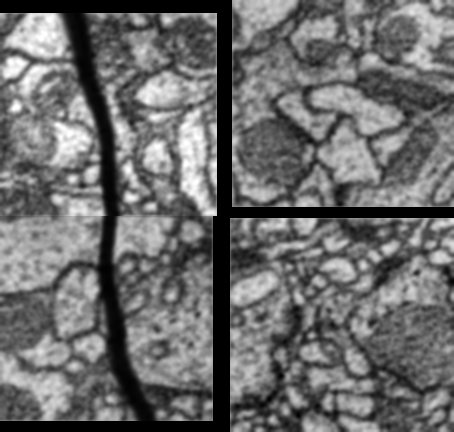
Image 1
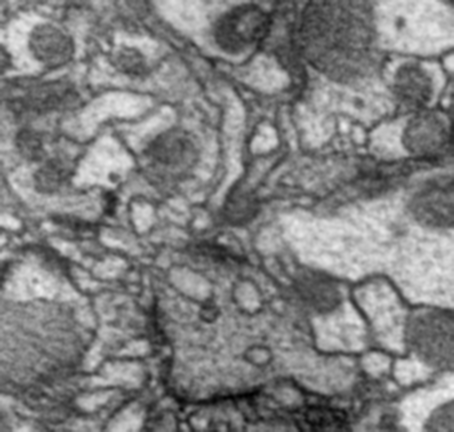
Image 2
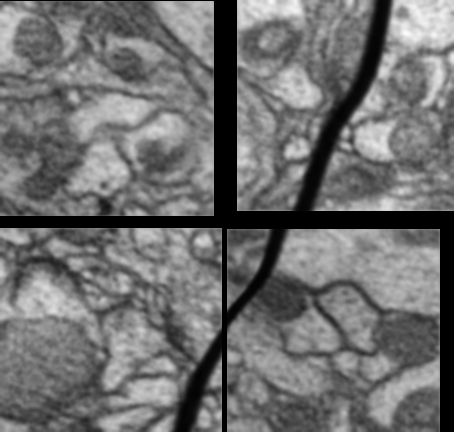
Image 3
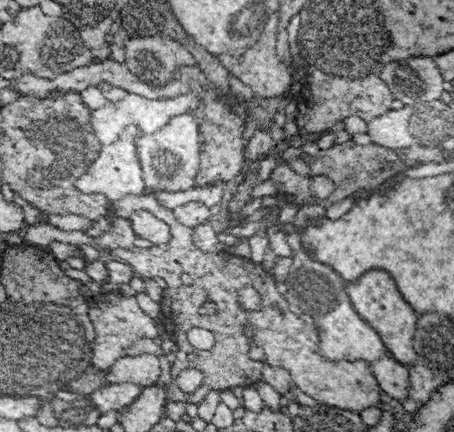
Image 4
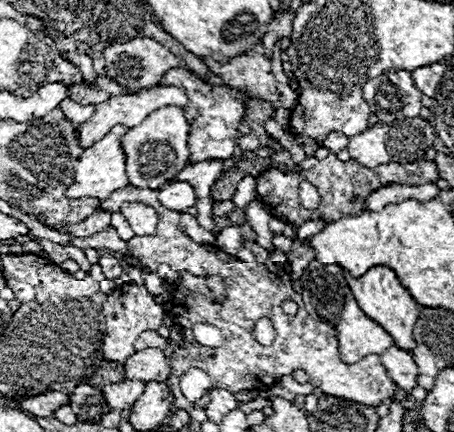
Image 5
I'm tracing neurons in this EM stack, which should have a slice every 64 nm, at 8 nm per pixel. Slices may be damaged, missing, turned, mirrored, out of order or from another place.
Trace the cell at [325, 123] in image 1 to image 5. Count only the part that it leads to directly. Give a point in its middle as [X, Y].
[158, 148]

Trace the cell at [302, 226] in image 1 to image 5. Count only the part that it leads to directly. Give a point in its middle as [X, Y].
[144, 219]

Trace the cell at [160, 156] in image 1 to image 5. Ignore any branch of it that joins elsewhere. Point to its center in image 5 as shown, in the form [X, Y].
[249, 143]

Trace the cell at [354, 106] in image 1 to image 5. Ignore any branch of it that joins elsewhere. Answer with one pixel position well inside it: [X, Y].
[132, 109]

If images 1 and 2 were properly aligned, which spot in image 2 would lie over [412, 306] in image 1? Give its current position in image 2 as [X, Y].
[36, 303]

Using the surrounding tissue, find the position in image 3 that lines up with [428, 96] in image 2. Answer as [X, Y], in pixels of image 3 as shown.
[425, 93]

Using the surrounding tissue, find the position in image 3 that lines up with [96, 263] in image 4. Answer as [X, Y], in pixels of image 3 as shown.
[106, 274]

